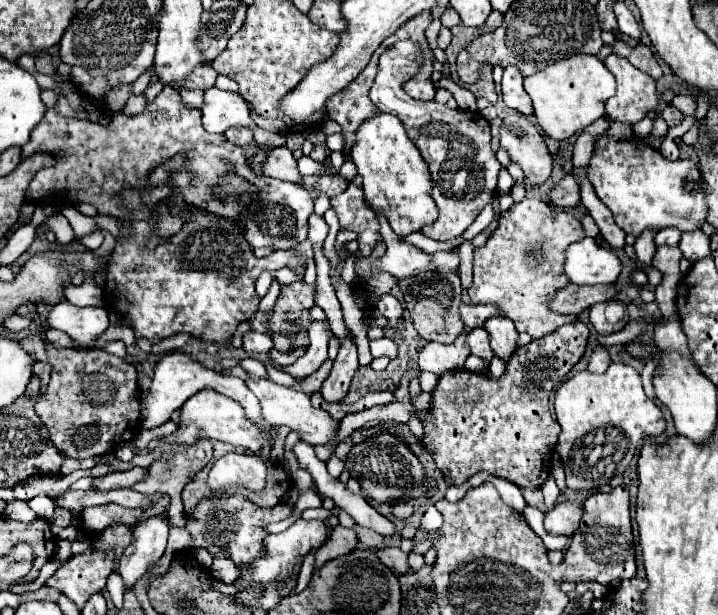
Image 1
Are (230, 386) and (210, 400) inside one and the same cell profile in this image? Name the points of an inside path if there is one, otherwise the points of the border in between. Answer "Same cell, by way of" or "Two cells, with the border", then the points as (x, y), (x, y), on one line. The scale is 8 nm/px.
Two cells, with the border (180, 409), (190, 397), (204, 389), (210, 388), (237, 401), (242, 406), (245, 418), (249, 419), (249, 422)

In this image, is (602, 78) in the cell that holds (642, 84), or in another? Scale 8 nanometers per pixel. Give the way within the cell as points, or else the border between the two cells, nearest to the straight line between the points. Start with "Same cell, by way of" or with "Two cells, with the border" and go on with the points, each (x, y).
Two cells, with the border (603, 60), (603, 62), (606, 64), (606, 67), (614, 74), (617, 83), (616, 93), (614, 93), (606, 101), (605, 114)

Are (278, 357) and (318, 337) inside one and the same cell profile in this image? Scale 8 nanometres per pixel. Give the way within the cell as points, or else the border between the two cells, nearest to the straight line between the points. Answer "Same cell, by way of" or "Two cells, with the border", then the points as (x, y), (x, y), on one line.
Two cells, with the border (283, 367), (292, 365), (296, 359), (299, 359), (306, 353), (307, 348)

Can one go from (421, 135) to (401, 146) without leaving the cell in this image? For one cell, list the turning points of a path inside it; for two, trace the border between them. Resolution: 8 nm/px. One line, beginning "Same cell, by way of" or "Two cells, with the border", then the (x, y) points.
Two cells, with the border (379, 112), (389, 113), (400, 119), (404, 124), (408, 139), (416, 145), (420, 155), (428, 164), (434, 182), (432, 197), (436, 202), (439, 217)

